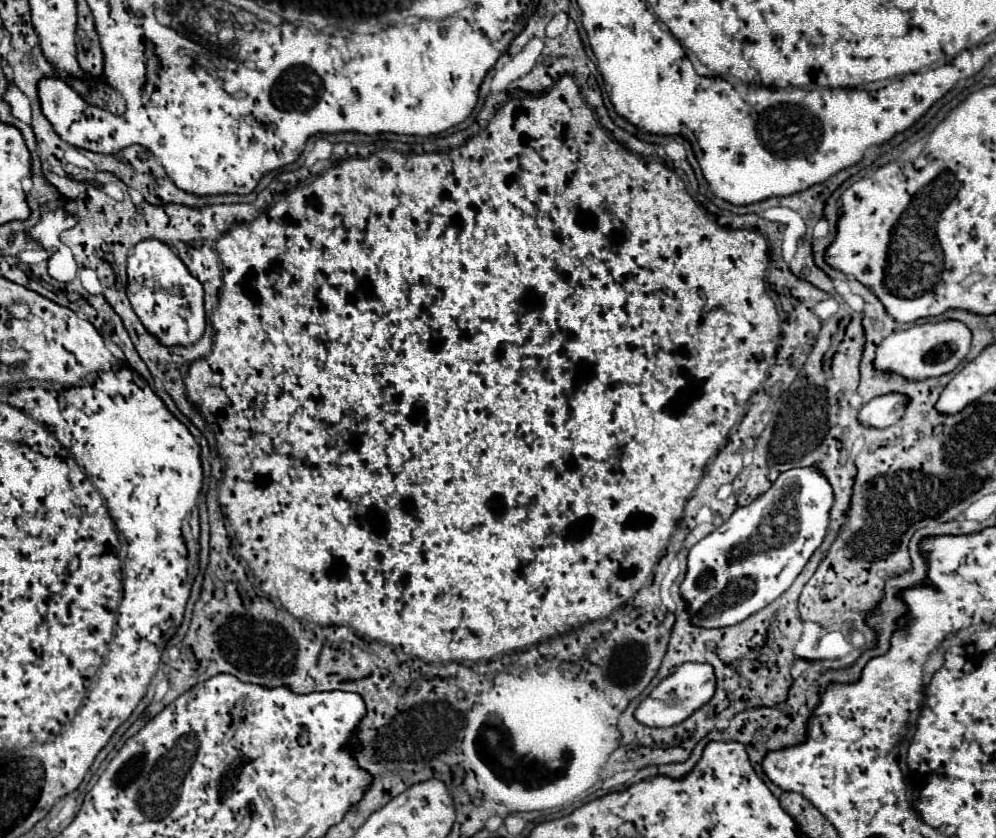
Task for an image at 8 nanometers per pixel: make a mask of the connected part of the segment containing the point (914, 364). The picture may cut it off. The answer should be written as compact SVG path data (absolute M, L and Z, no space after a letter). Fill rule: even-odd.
M960 320L926 322L922 326L912 326L908 330L892 332L876 350L876 368L896 372L908 380L922 380L930 376L942 376L952 372L968 354L972 344L970 328Z

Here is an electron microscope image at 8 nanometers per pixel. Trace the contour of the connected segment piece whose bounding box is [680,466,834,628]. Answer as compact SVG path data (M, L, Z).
M818 466L790 468L776 478L772 488L768 488L748 506L738 508L722 526L692 546L688 554L688 574L680 586L680 592L688 602L692 624L702 628L734 626L784 594L804 570L814 550L822 544L828 532L832 504L832 486Z

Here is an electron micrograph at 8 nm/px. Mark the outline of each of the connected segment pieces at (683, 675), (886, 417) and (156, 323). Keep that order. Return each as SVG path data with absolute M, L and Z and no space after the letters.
M686 662L682 664L672 676L664 678L648 698L642 700L642 704L636 708L636 720L640 720L644 726L674 726L692 716L698 708L702 708L716 692L716 676L714 668L710 664L696 664Z
M890 392L872 398L860 408L860 422L874 428L888 428L896 424L906 412L908 396L900 392Z
M142 240L128 256L128 298L142 324L162 344L190 346L204 334L204 288L178 254L160 240Z

